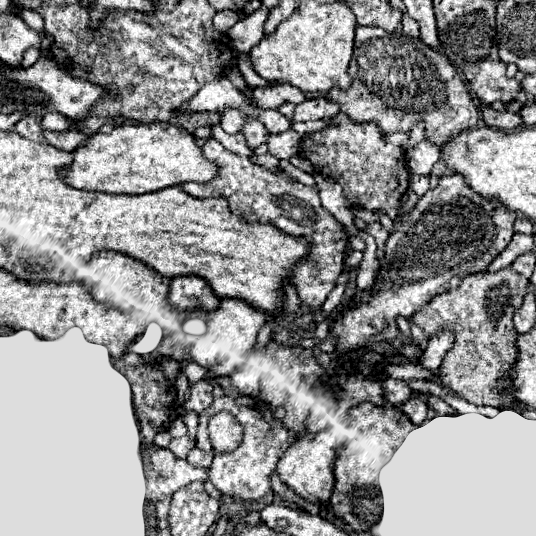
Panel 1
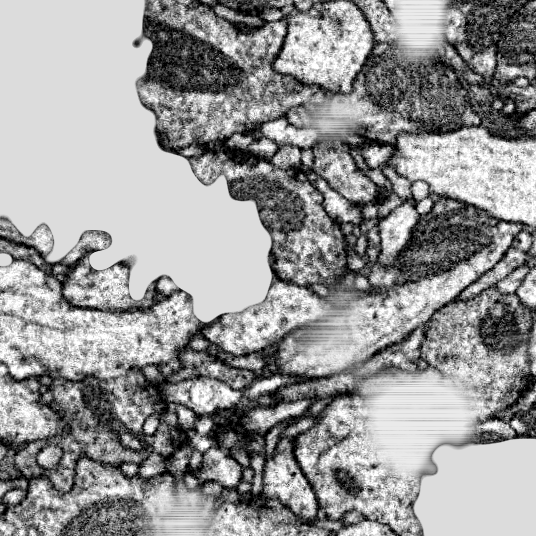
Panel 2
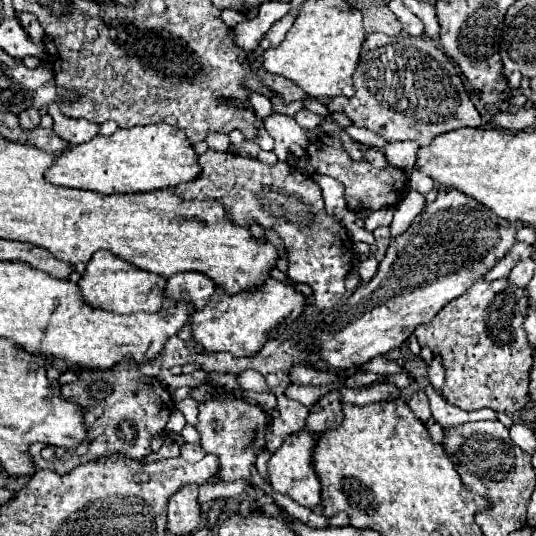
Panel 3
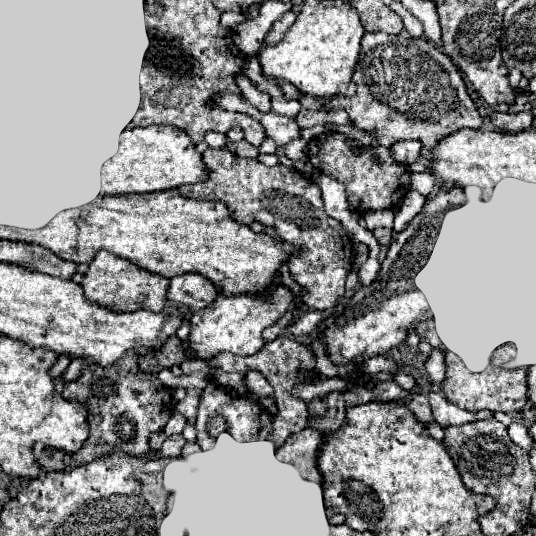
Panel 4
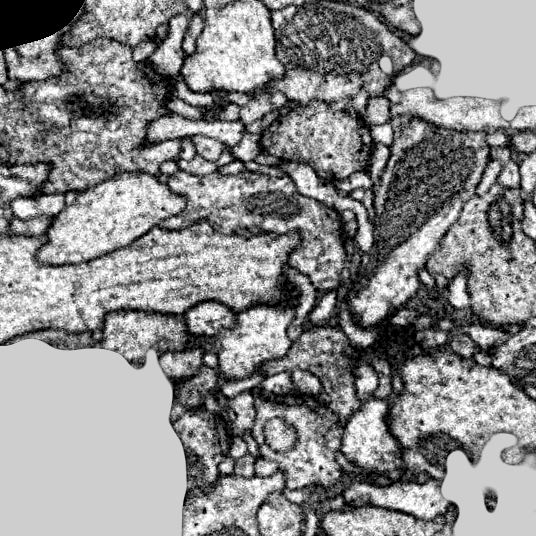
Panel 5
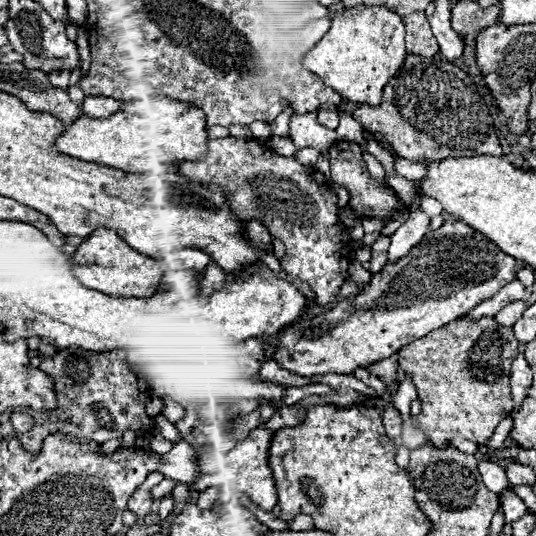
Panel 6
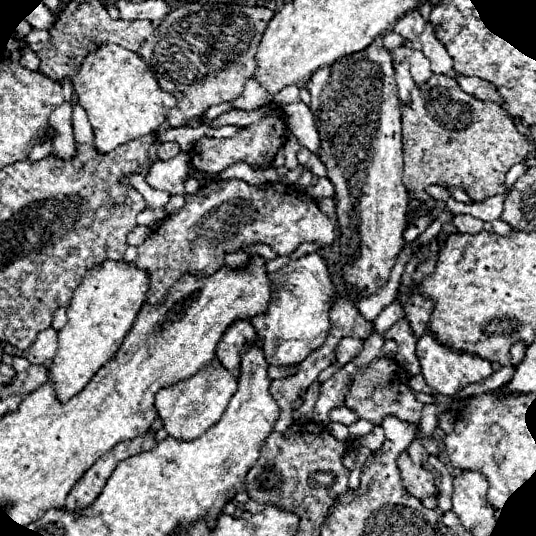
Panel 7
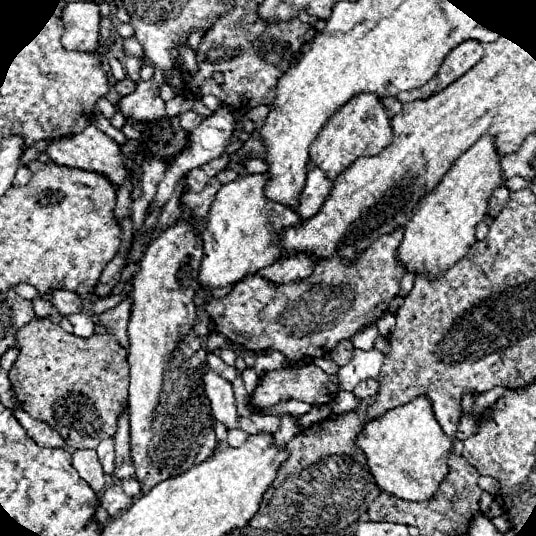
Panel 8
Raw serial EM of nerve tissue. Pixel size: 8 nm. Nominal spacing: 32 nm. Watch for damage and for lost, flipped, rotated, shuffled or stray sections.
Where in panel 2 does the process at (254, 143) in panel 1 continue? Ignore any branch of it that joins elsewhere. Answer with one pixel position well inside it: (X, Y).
(157, 58)

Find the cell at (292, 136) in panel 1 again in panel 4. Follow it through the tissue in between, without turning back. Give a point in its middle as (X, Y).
(297, 150)

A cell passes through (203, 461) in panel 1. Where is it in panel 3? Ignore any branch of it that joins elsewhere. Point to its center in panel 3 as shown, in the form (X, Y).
(193, 453)

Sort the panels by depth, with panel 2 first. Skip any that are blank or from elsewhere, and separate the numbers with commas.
2, 8, 6, 7, 3, 4, 5, 1

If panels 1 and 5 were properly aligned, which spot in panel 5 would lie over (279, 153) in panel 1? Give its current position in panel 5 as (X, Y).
(242, 158)

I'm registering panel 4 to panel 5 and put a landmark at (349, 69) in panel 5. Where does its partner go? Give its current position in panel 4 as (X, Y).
(416, 112)

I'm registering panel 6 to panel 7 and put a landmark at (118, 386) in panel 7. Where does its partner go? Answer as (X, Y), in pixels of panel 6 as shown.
(98, 190)

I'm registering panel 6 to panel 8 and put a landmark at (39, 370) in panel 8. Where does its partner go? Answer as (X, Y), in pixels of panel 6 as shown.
(465, 414)

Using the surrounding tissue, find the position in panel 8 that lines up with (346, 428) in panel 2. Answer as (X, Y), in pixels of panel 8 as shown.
(94, 230)

